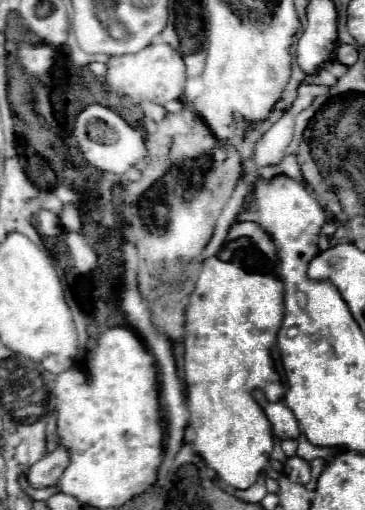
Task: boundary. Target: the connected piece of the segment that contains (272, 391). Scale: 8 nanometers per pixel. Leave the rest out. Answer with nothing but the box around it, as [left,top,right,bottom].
[263,376,284,402]

